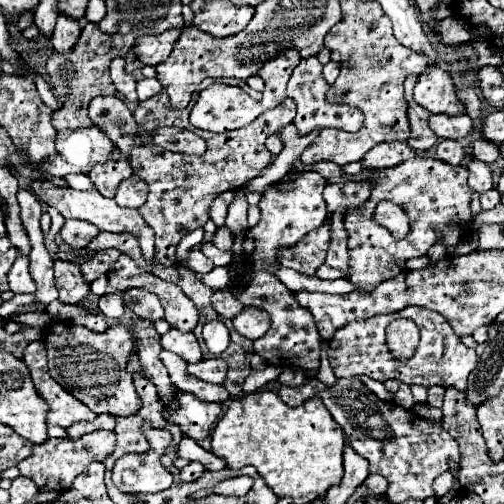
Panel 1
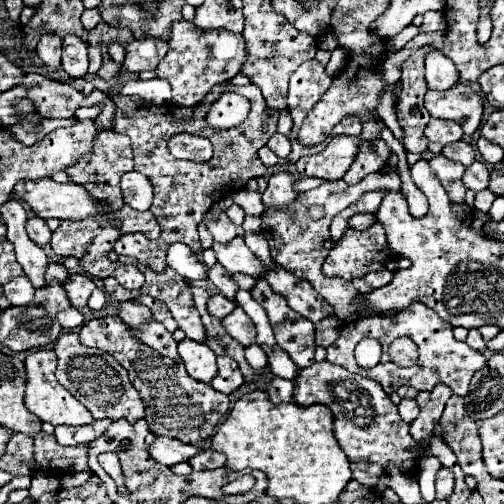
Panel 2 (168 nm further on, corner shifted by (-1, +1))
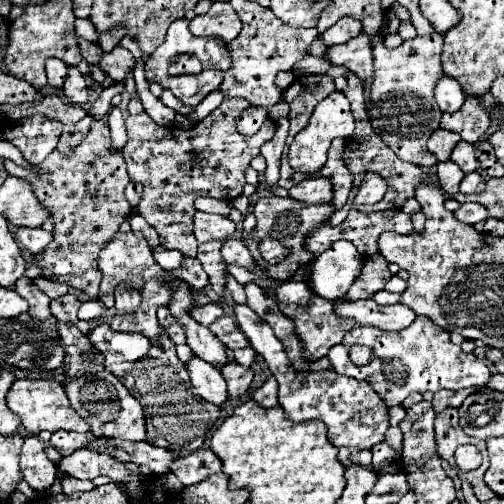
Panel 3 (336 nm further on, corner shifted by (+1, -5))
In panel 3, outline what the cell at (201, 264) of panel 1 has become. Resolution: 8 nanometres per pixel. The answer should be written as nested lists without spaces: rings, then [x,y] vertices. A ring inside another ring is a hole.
[[[235,305],[233,309],[241,331],[247,335],[251,347],[267,361],[271,373],[279,383],[279,405],[283,407],[287,419],[295,423],[309,419],[323,421],[327,425],[327,439],[335,447],[371,449],[373,445],[383,441],[385,431],[389,429],[387,407],[381,401],[381,397],[369,387],[369,383],[337,375],[335,371],[319,371],[319,373],[295,371],[285,355],[283,343],[275,337],[273,329],[247,305]]]

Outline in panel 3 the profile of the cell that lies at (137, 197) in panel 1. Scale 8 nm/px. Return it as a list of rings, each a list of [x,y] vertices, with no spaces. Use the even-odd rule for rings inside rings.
[[[129,183],[129,185],[127,185],[127,189],[125,189],[125,197],[129,199],[131,207],[137,207],[137,205],[139,205],[141,195],[143,195],[143,187],[141,187],[141,183]]]

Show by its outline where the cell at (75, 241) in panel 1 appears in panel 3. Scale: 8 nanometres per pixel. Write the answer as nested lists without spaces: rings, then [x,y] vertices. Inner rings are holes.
[[[97,121],[83,143],[69,155],[53,151],[39,167],[33,169],[25,169],[5,159],[9,175],[27,179],[35,197],[49,211],[55,225],[53,241],[45,247],[45,251],[35,255],[35,265],[41,269],[41,277],[67,283],[91,299],[99,297],[99,283],[103,277],[97,267],[97,255],[131,215],[131,205],[123,193],[129,183],[125,161],[121,153],[111,153],[109,145],[109,127],[107,123]]]

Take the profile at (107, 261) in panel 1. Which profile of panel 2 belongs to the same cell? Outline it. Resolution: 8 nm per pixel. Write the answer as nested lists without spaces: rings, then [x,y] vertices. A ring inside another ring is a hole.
[[[73,273],[67,283],[65,283],[65,289],[67,289],[67,295],[69,295],[69,301],[73,307],[81,309],[87,305],[87,299],[91,295],[91,291],[95,289],[95,283],[91,277],[87,275],[81,275],[81,273]]]

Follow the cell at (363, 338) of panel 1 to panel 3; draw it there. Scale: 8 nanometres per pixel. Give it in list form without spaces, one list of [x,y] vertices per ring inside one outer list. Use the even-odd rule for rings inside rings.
[[[417,317],[413,325],[403,331],[381,331],[373,325],[355,325],[345,335],[343,343],[335,345],[327,357],[337,373],[367,381],[373,391],[381,395],[387,407],[401,405],[403,399],[413,391],[459,391],[475,385],[485,385],[491,377],[491,371],[483,361],[479,361],[473,353],[463,353],[459,345],[453,345],[449,341],[449,333],[437,327],[429,317]],[[353,345],[369,347],[373,351],[373,359],[363,367],[353,365],[353,361],[349,359],[349,347]]]

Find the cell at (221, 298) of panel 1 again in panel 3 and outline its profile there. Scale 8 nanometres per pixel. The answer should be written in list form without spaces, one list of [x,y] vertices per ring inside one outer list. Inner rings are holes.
[[[209,303],[209,305],[197,305],[197,307],[191,309],[189,315],[191,315],[197,323],[209,327],[217,317],[223,315],[223,309],[221,309],[219,305],[213,305],[213,303]]]

